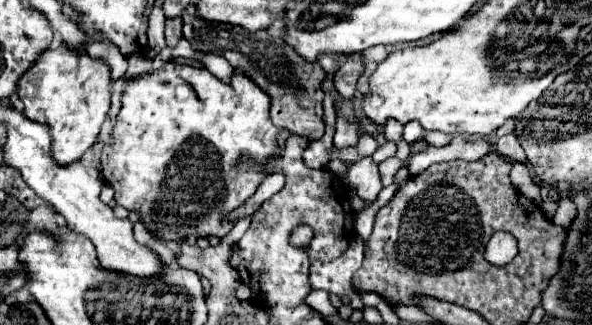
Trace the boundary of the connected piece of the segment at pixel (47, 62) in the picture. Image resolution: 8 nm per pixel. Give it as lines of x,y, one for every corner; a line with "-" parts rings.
66,45
48,49
34,67
22,77
18,97
26,105
24,115
30,121
50,127
52,159
58,165
70,165
90,149
100,133
100,125
110,109
110,69
106,63
86,53
70,53

